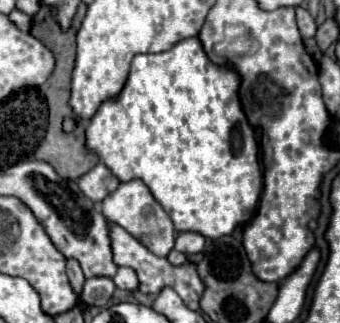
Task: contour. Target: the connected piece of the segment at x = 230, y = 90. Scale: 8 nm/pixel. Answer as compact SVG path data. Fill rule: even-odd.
M197 37L185 39L163 53L137 55L121 93L103 101L89 119L85 147L99 155L119 181L141 179L169 213L177 231L195 231L211 239L229 235L235 227L253 219L263 189L257 141L241 111L237 87L237 71L213 65Z

